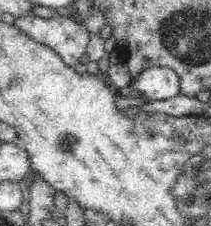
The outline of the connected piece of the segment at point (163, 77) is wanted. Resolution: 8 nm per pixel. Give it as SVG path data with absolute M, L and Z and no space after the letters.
M168 67L146 68L137 79L131 80L130 86L149 100L168 100L181 93L180 77Z

